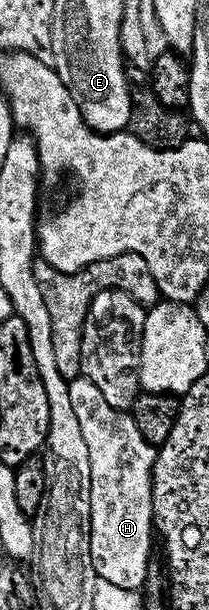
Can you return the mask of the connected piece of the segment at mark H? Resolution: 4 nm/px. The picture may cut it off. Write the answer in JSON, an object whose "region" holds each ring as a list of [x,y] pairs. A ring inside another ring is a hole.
{"region":[[[77,376],[69,381],[68,387],[74,413],[82,427],[82,437],[86,440],[86,452],[90,452],[90,552],[97,579],[118,584],[118,588],[139,591],[148,578],[148,561],[152,558],[152,469],[157,447],[151,446],[142,432],[138,432],[138,424],[134,424],[131,413],[110,408],[102,392],[98,392],[88,378]]]}

